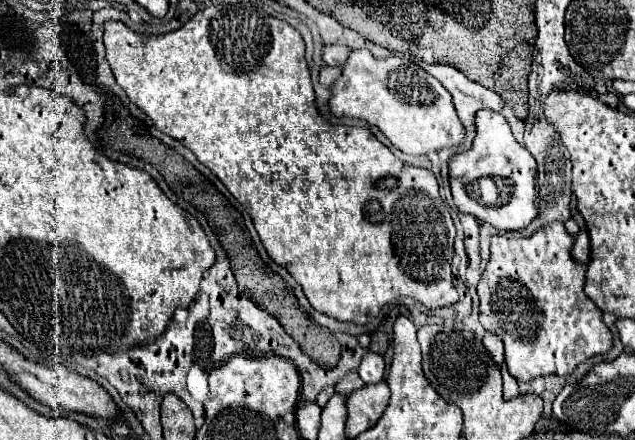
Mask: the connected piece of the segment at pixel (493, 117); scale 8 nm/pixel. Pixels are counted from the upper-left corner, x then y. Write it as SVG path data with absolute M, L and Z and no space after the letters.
M482 109L482 111L478 111L476 113L476 117L474 117L474 127L476 127L476 135L474 135L474 141L472 141L472 147L468 149L468 151L462 151L462 153L456 153L456 155L452 155L450 159L448 159L448 169L450 169L450 189L452 189L452 197L454 197L454 203L456 203L456 207L462 211L462 213L466 213L466 215L472 215L472 217L478 217L478 221L482 221L482 223L490 223L492 227L496 227L498 231L520 231L520 229L524 229L534 217L536 217L536 213L538 213L538 191L536 191L536 161L534 161L534 157L528 153L528 149L526 147L522 147L516 139L514 139L514 135L512 135L512 131L510 131L510 127L508 127L508 123L506 123L506 119L500 115L500 113L494 113L494 111L488 111L488 109Z

